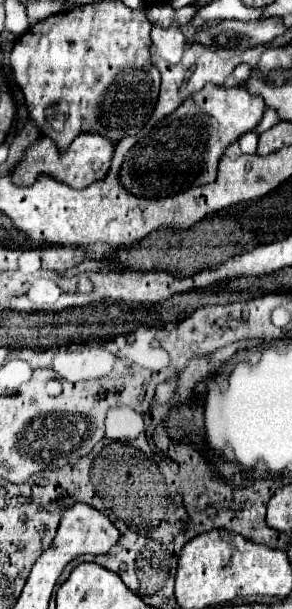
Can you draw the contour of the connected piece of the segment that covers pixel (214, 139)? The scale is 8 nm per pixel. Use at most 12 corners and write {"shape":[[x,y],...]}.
{"shape":[[212,83],[186,97],[120,167],[134,197],[212,183],[264,99]]}

